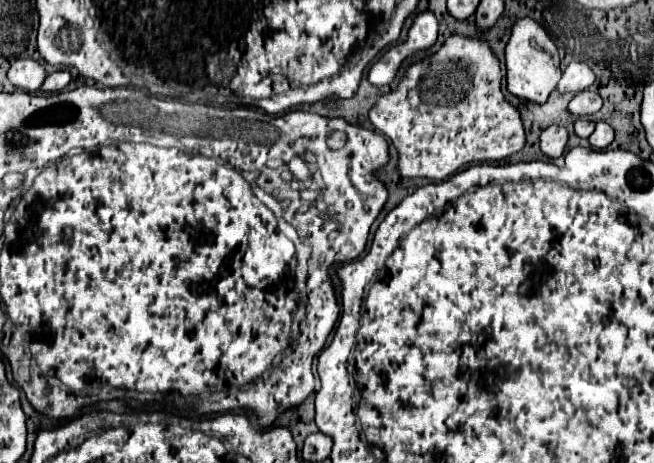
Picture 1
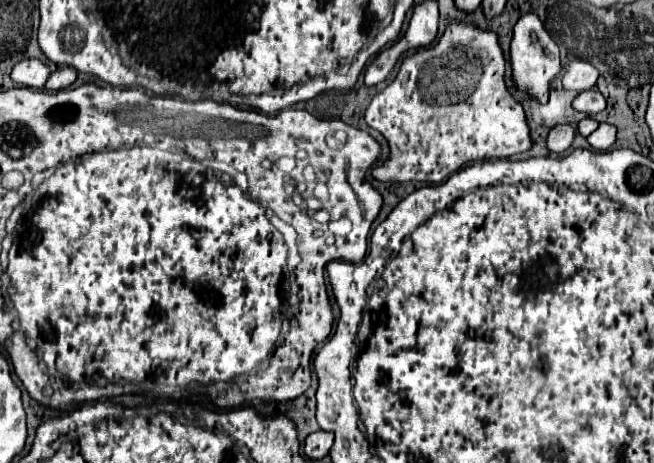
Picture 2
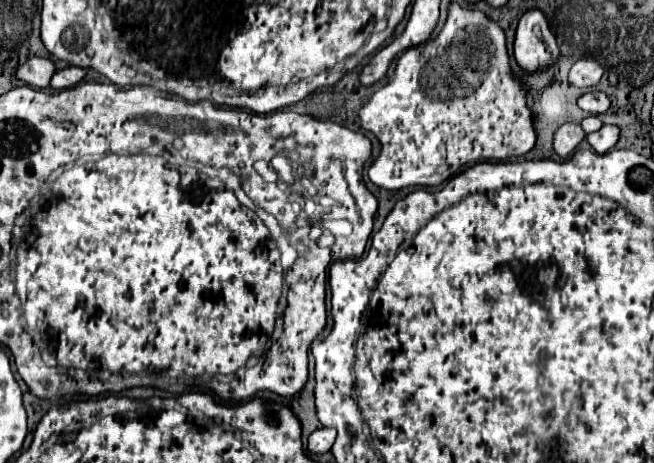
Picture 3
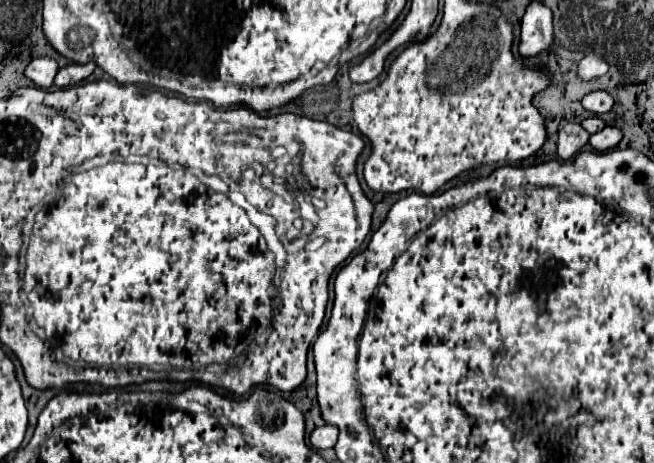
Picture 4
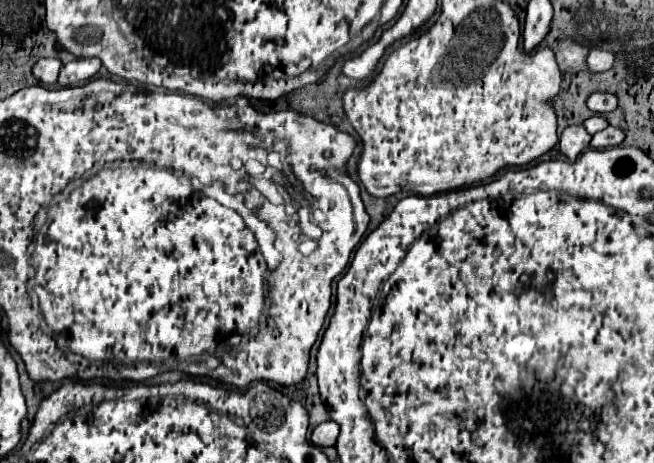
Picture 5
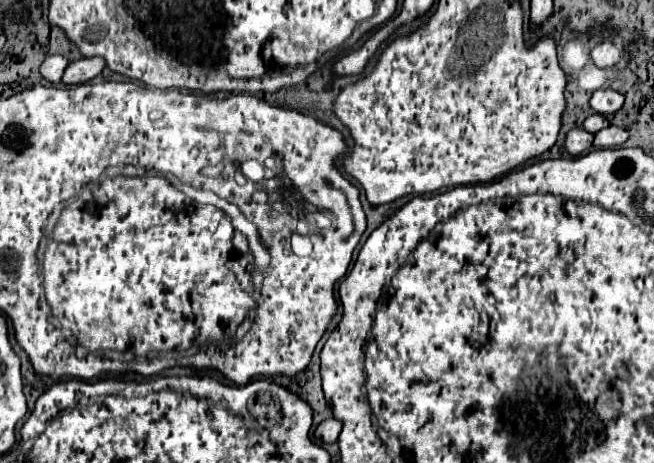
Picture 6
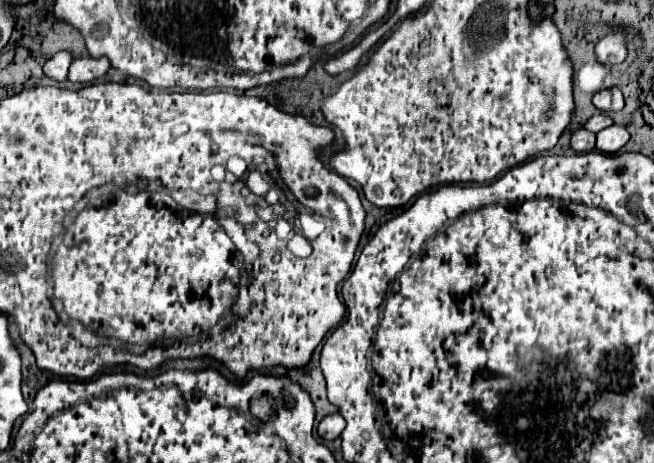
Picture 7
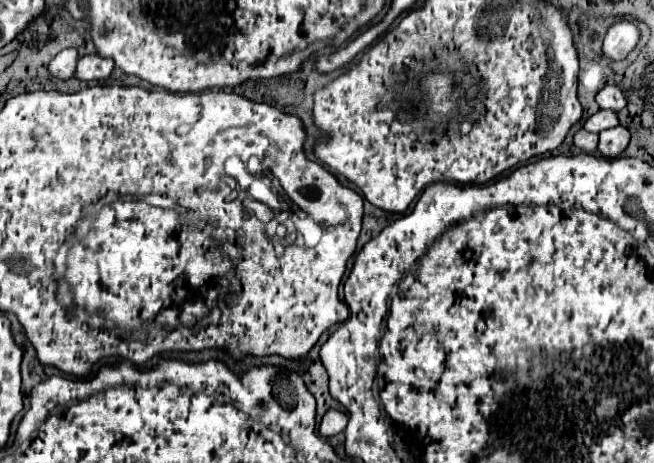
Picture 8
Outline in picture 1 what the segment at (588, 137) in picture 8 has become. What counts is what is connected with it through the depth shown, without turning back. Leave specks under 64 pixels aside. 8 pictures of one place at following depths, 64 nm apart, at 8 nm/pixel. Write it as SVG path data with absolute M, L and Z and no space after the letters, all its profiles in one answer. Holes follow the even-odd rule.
M550 126L540 136L540 148L548 158L560 158L568 142L568 130L564 126Z

